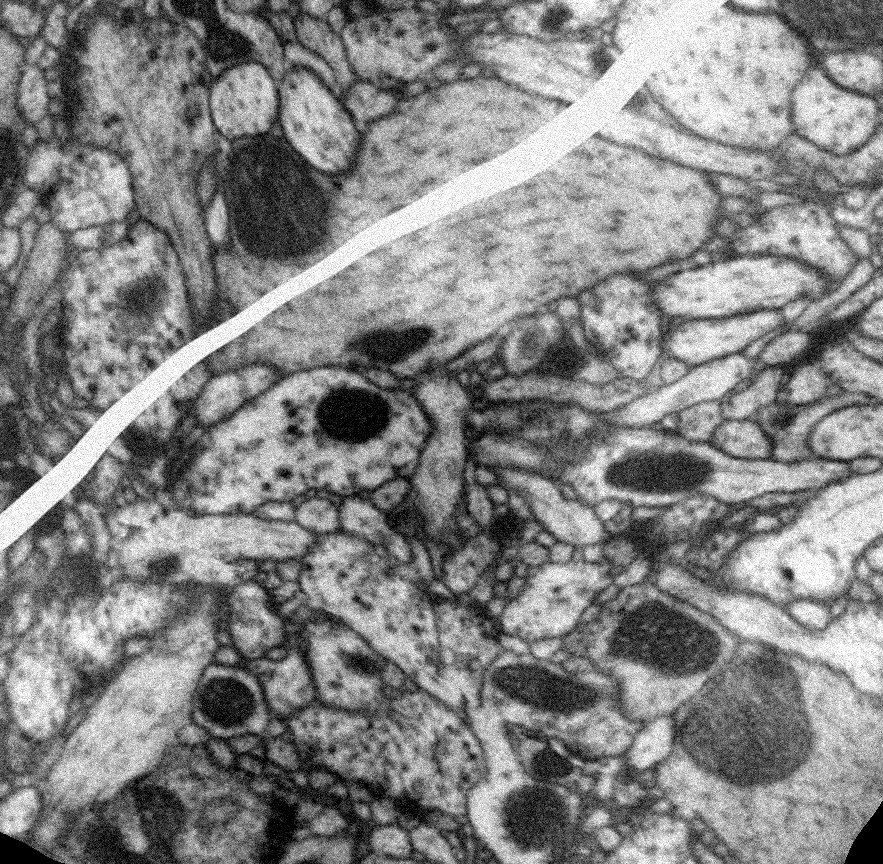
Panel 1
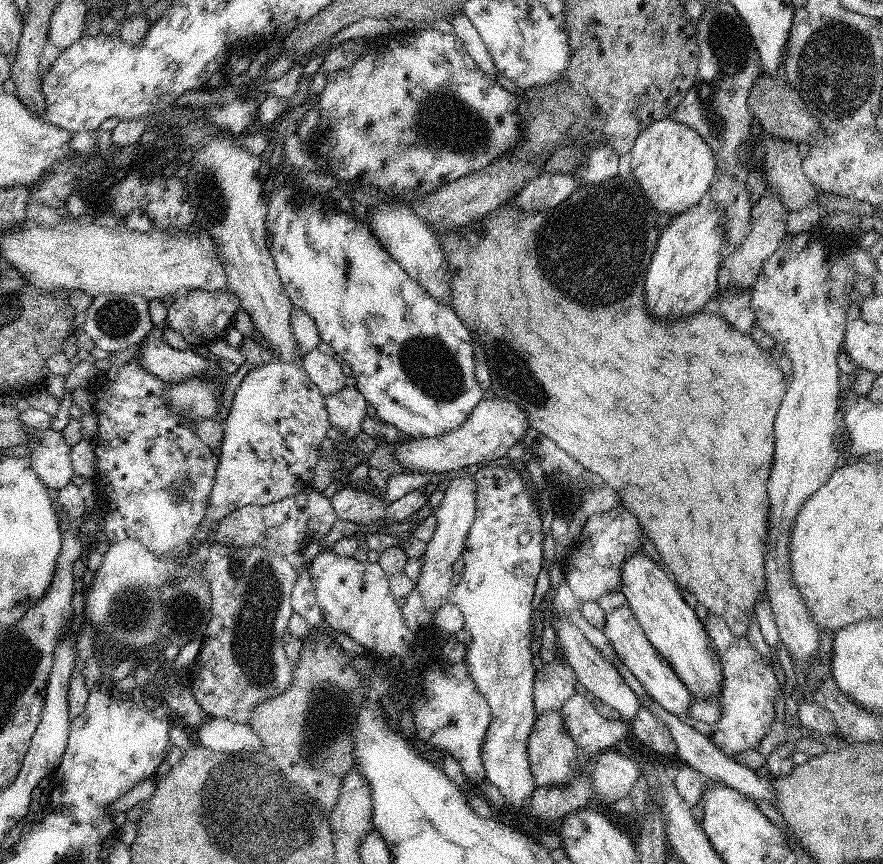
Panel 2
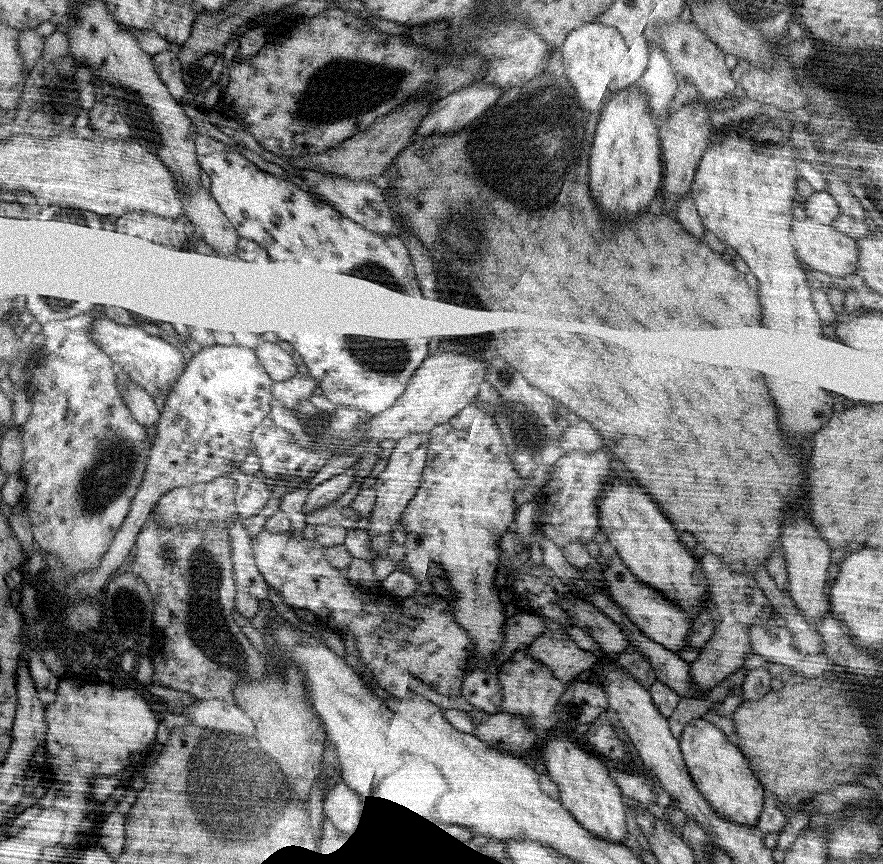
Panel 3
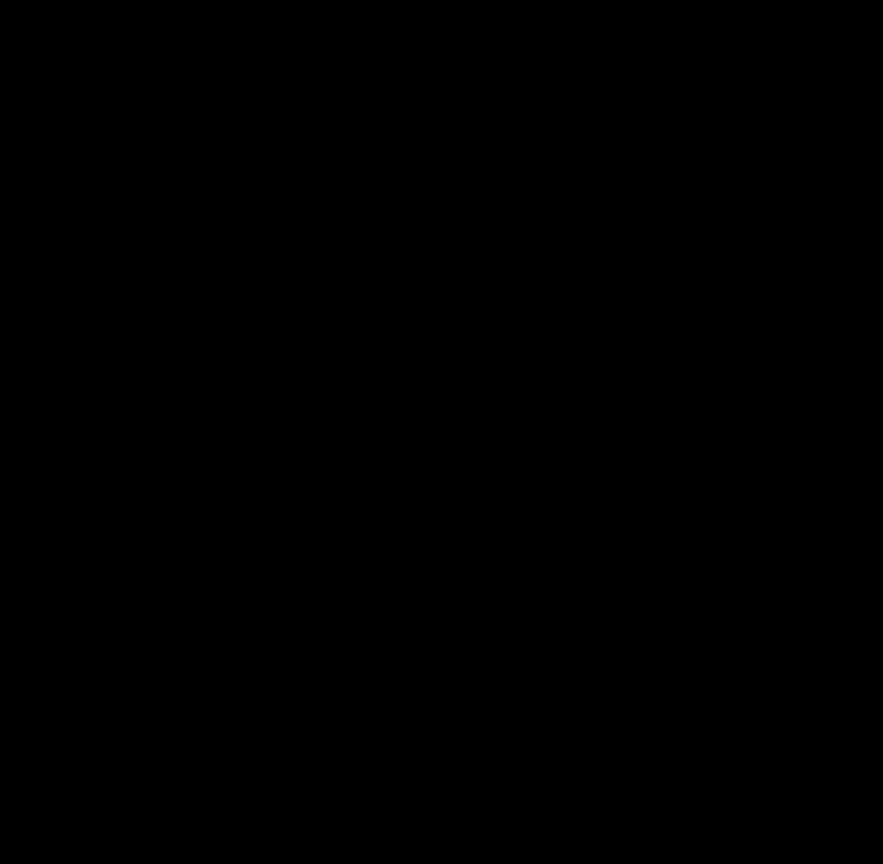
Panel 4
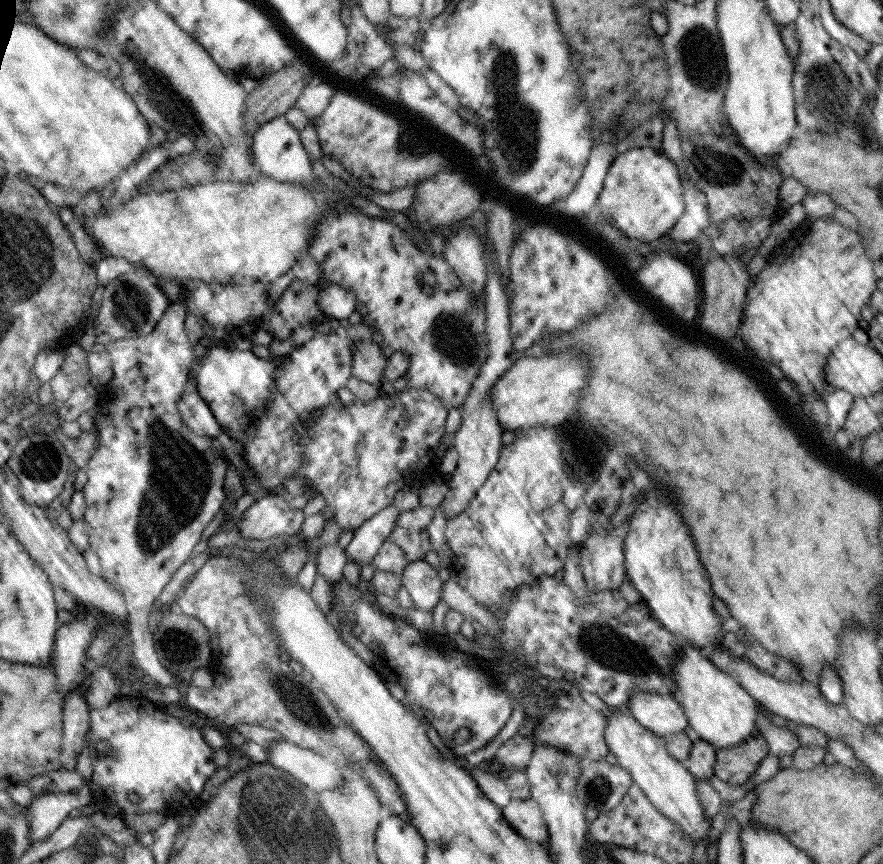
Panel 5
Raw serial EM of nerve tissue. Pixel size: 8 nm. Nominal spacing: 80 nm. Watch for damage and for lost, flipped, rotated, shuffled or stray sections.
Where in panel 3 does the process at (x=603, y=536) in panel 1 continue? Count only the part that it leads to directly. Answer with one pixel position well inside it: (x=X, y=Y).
(x=397, y=485)

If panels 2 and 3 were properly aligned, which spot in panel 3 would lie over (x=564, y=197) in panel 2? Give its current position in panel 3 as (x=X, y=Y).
(x=491, y=97)

